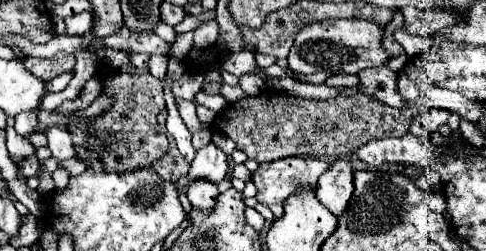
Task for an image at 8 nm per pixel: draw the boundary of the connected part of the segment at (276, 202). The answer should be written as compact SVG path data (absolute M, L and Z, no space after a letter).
M284 157L284 159L276 159L276 161L270 161L270 163L264 163L252 173L252 183L258 189L256 199L262 205L266 205L276 217L276 215L280 215L280 211L284 211L282 209L284 199L288 195L292 195L292 191L296 191L296 187L300 187L300 183L318 183L318 177L326 169L328 169L326 161L310 159L310 157Z

